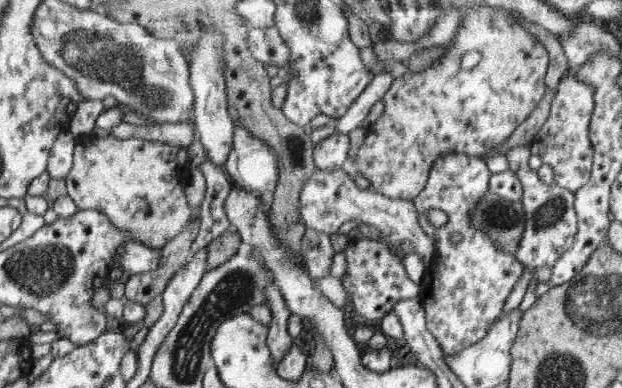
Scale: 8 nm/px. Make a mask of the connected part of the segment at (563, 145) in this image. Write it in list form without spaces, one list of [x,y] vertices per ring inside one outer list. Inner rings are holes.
[[[573,73],[563,74],[556,88],[556,96],[551,101],[549,117],[534,136],[529,150],[529,153],[539,154],[544,164],[551,165],[554,170],[553,182],[572,193],[590,179],[592,171],[594,152],[588,136],[588,126],[595,106],[593,91],[589,84],[579,82]]]

